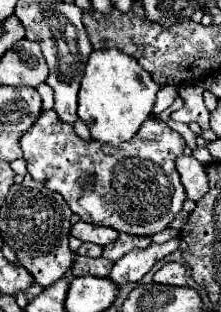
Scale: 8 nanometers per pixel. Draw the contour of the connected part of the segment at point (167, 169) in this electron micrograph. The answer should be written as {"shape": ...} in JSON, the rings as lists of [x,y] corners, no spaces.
{"shape":[[[44,110],[20,142],[30,176],[46,188],[58,192],[66,200],[70,210],[84,222],[110,226],[116,232],[134,236],[152,236],[156,232],[162,232],[174,220],[174,216],[182,210],[182,202],[186,200],[178,170],[174,168],[176,158],[184,154],[186,140],[160,118],[148,118],[132,140],[120,146],[108,146],[96,140],[82,140],[72,124],[58,120],[58,114],[54,114],[54,110]]]}

